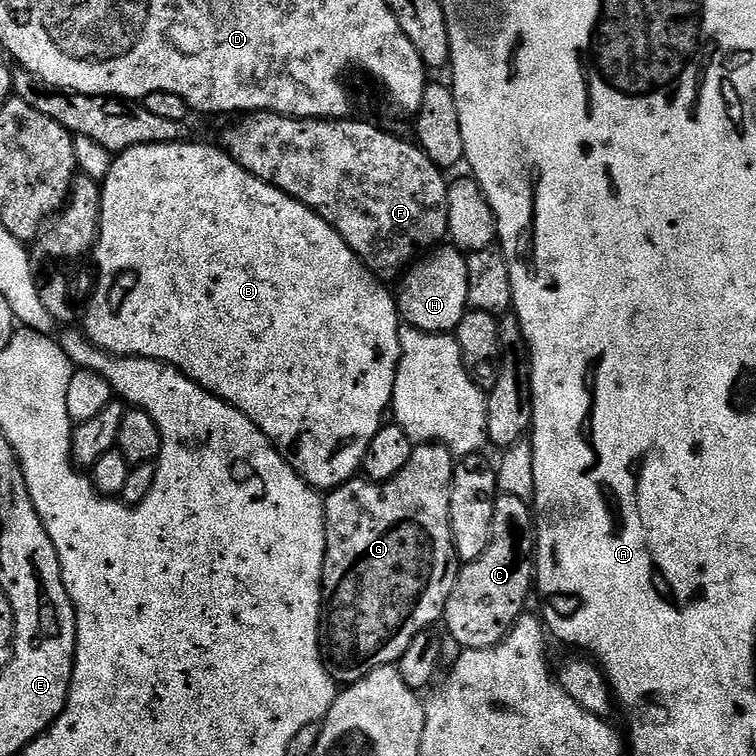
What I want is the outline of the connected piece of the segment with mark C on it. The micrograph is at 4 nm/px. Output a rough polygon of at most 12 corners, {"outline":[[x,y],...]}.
{"outline":[[497,495],[490,546],[461,567],[442,617],[493,648],[534,592],[534,512]]}

